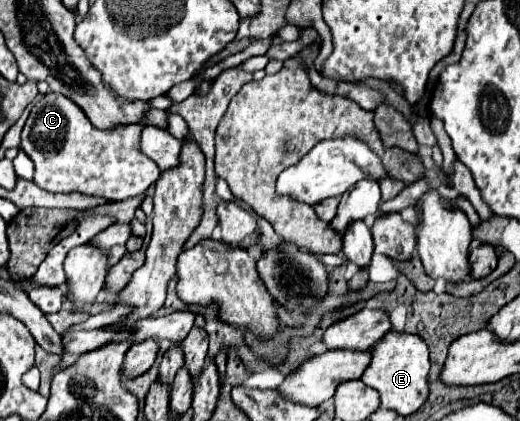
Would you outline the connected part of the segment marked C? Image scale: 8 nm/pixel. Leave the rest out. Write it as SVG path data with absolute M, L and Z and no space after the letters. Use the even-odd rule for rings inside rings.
M48 92L34 102L22 130L20 148L34 162L34 184L48 192L80 192L106 200L142 194L160 176L156 164L140 152L140 124L96 130L86 114L66 96Z

